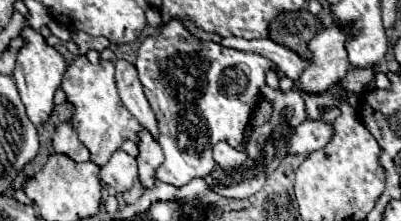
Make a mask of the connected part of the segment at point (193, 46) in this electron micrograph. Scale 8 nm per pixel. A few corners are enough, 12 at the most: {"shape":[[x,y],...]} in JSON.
{"shape":[[173,19],[137,53],[165,153],[157,179],[215,171],[241,147],[263,55]]}

